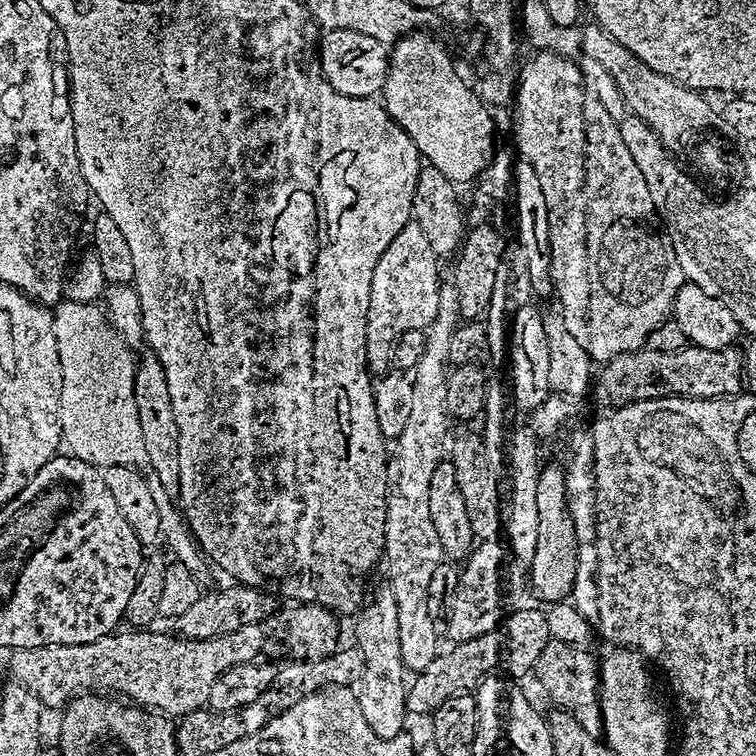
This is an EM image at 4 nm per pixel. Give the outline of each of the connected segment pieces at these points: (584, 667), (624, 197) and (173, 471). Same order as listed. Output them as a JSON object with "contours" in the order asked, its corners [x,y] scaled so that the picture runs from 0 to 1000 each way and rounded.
{"contours":[[[[726,845],[714,873],[709,877],[709,889],[714,892],[714,910],[742,937],[747,947],[759,950],[775,971],[794,976],[799,972],[799,950],[794,938],[794,885],[776,861],[755,857],[749,849]]],[[[717,66],[708,70],[709,74],[694,87],[690,95],[690,106],[683,124],[683,196],[694,206],[697,221],[705,222],[717,241],[717,257],[722,257],[722,283],[728,299],[728,357],[730,358],[730,380],[734,396],[741,396],[741,413],[751,444],[770,458],[779,478],[803,479],[817,474],[841,468],[853,459],[861,439],[868,439],[890,417],[894,399],[896,377],[889,377],[878,366],[873,356],[876,335],[870,325],[861,323],[856,313],[856,291],[858,290],[858,247],[852,229],[843,224],[833,206],[833,200],[823,188],[823,179],[817,175],[817,167],[807,151],[798,143],[798,135],[790,132],[776,118],[774,106],[758,78],[729,66]]],[[[198,463],[192,464],[192,471],[179,478],[177,528],[183,537],[184,562],[188,563],[189,589],[193,590],[192,610],[201,618],[200,628],[209,638],[214,638],[218,652],[228,659],[238,655],[238,623],[235,622],[235,558],[230,553],[230,537],[225,532],[225,511],[220,511],[220,489],[214,489],[214,479]]]]}

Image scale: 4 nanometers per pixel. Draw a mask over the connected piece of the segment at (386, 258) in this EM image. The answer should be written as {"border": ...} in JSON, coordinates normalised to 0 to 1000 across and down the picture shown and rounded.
{"border":[[[542,294],[526,315],[511,325],[511,336],[495,352],[495,373],[489,373],[489,410],[484,426],[484,474],[488,488],[497,495],[515,491],[521,463],[538,439],[561,439],[579,415],[579,389],[585,366],[579,341],[558,310],[558,299]]]}

